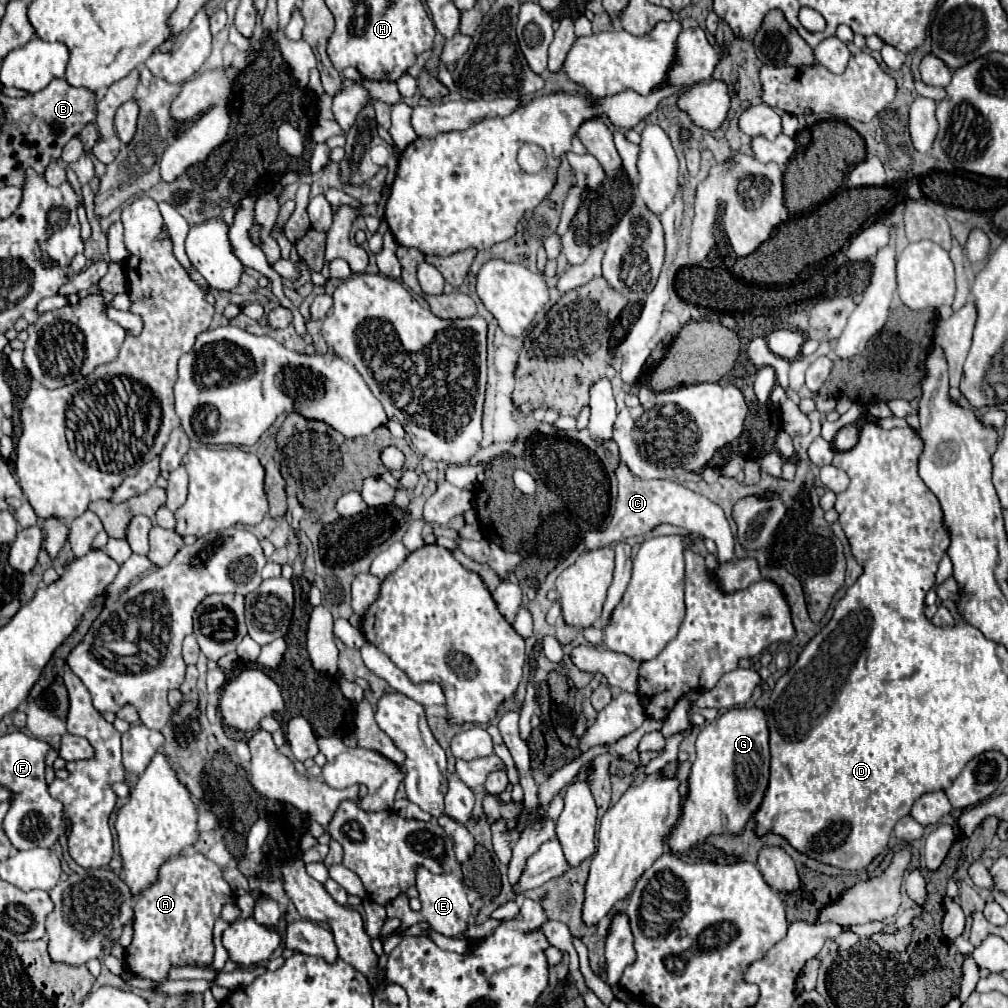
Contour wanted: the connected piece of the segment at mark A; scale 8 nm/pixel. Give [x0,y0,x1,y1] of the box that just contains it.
[127,853,231,981]

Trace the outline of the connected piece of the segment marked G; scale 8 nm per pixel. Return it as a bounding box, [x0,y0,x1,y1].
[663,707,769,853]

